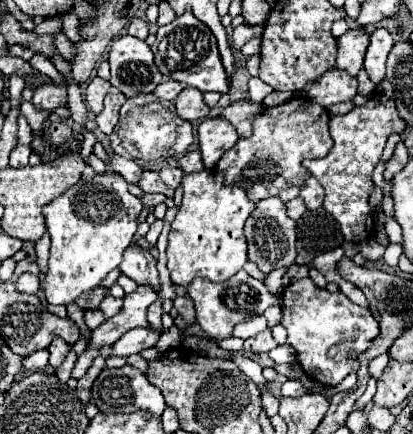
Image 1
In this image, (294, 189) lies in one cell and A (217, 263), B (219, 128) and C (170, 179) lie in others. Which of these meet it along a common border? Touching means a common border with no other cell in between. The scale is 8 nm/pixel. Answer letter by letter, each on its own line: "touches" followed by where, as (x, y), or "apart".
A: touches (234, 185)
B: touches (225, 152)
C: apart

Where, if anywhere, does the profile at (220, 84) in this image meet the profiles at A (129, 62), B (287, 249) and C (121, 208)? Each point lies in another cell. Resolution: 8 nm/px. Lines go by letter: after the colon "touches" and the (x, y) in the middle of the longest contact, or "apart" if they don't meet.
A: touches (155, 63)
B: apart
C: apart

